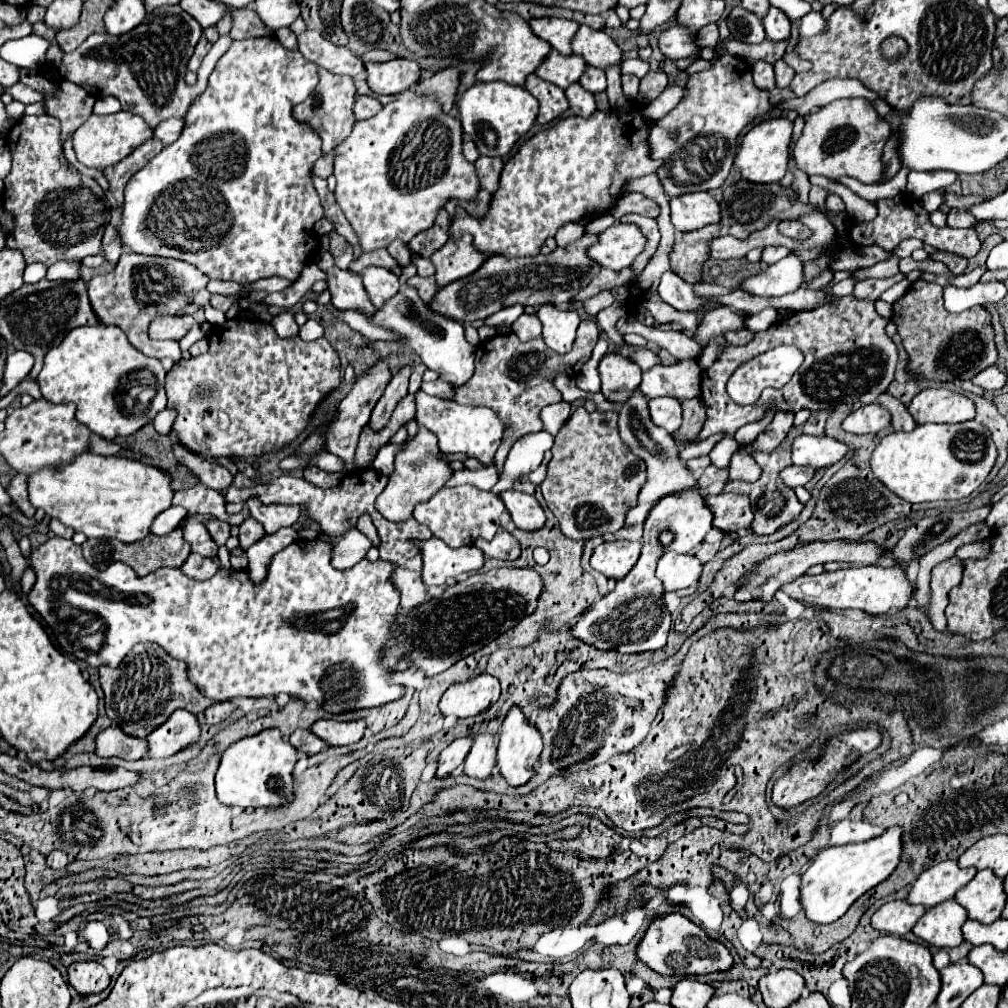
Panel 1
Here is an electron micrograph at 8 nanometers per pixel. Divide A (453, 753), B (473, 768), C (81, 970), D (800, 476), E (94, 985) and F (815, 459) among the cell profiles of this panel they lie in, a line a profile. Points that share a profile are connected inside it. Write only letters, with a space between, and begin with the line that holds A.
A
B
C E
D
F

